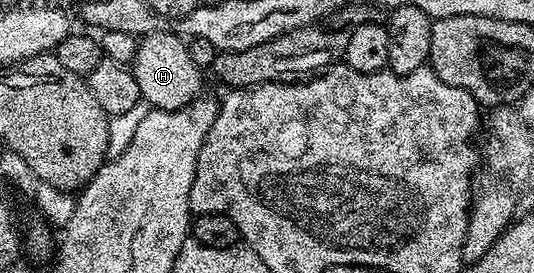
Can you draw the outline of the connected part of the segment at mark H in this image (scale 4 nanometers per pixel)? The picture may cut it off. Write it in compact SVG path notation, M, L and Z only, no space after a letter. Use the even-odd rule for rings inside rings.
M161 30L143 37L137 43L136 57L132 60L130 71L138 82L141 101L153 109L173 112L185 108L201 95L202 69L194 66L194 58L190 58L188 53L188 44L175 31Z

